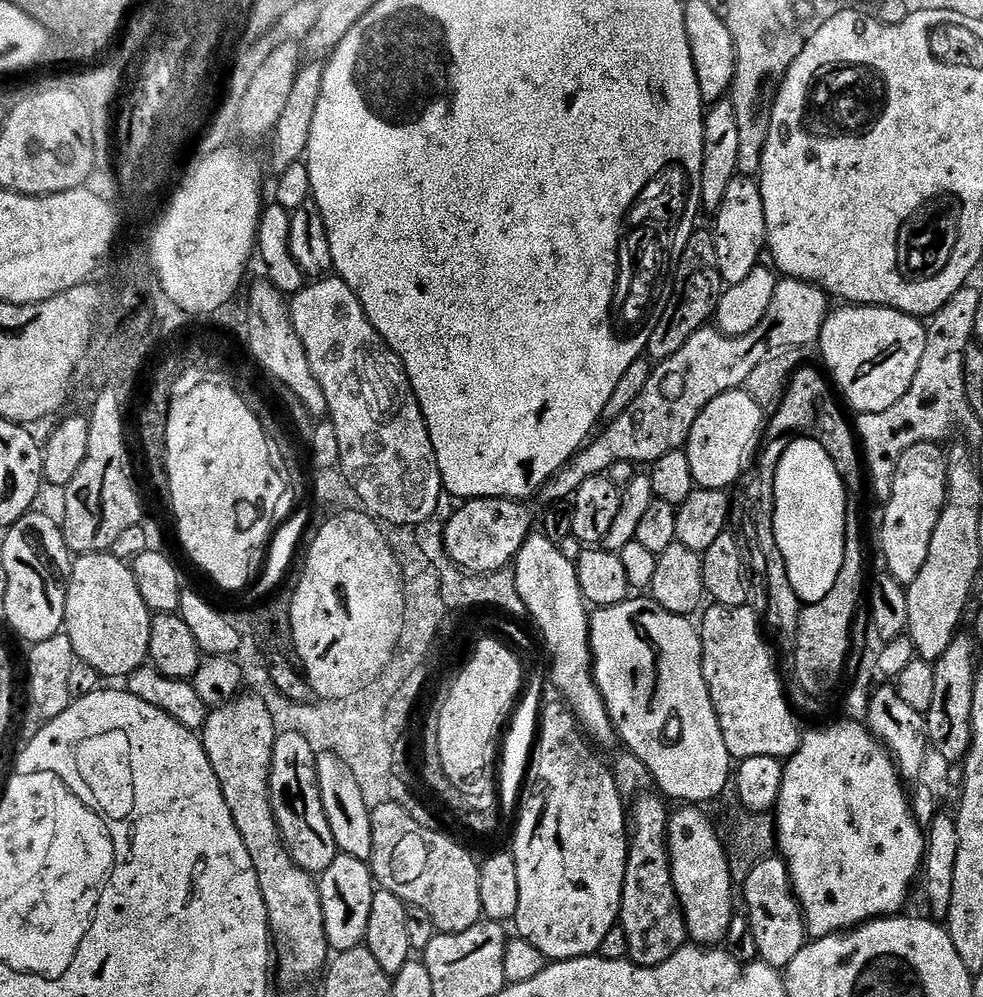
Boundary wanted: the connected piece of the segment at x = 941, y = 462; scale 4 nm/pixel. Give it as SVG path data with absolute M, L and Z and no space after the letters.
M929 442L910 446L906 454L898 462L898 470L894 474L894 490L890 490L890 498L883 505L884 517L880 520L880 552L888 563L887 575L893 576L899 584L912 584L918 578L918 570L926 562L926 554L930 554L930 538L934 538L934 526L938 526L938 518L942 514L944 504L948 500L948 465L949 457L939 443Z

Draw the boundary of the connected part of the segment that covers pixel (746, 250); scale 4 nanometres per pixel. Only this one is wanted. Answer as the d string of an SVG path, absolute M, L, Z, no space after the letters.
M737 176L726 186L726 198L714 214L714 250L718 254L718 270L725 285L743 282L761 263L765 255L768 235L766 234L766 210L762 206L759 183L751 176Z

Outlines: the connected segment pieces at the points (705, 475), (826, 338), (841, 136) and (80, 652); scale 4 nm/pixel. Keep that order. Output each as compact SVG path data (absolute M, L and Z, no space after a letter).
M748 391L727 392L714 398L714 402L710 402L710 406L698 414L698 422L694 422L686 445L690 470L697 485L701 488L731 489L731 484L743 474L744 467L753 463L762 444L760 431L763 433L765 428L765 409Z
M840 306L837 312L836 309L829 311L822 326L818 356L819 359L824 359L823 367L831 383L840 387L840 392L848 399L853 413L866 416L882 414L882 410L890 410L890 406L894 406L894 402L898 402L898 398L902 398L902 394L910 390L910 382L914 382L914 374L918 374L918 365L922 363L922 353L926 351L927 333L925 321L919 316L911 316L893 308Z
M836 60L836 64L820 64L820 68L812 72L808 92L804 92L800 128L804 128L804 136L812 136L812 140L868 140L868 136L880 128L880 120L888 116L888 108L892 108L892 84L888 84L884 68L864 64L864 60Z
M95 552L94 554L86 554L85 556L77 555L72 561L72 573L68 579L68 593L66 594L66 614L64 615L63 631L68 633L70 638L70 646L74 646L74 654L77 661L81 665L84 664L88 668L93 668L96 672L101 672L104 676L121 676L127 678L139 668L145 667L148 660L148 651L150 650L150 626L152 625L152 617L154 613L148 609L146 602L142 602L142 590L138 590L138 582L131 567L125 561L106 552Z

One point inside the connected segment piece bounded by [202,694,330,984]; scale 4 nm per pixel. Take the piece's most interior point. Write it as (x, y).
(238, 737)

